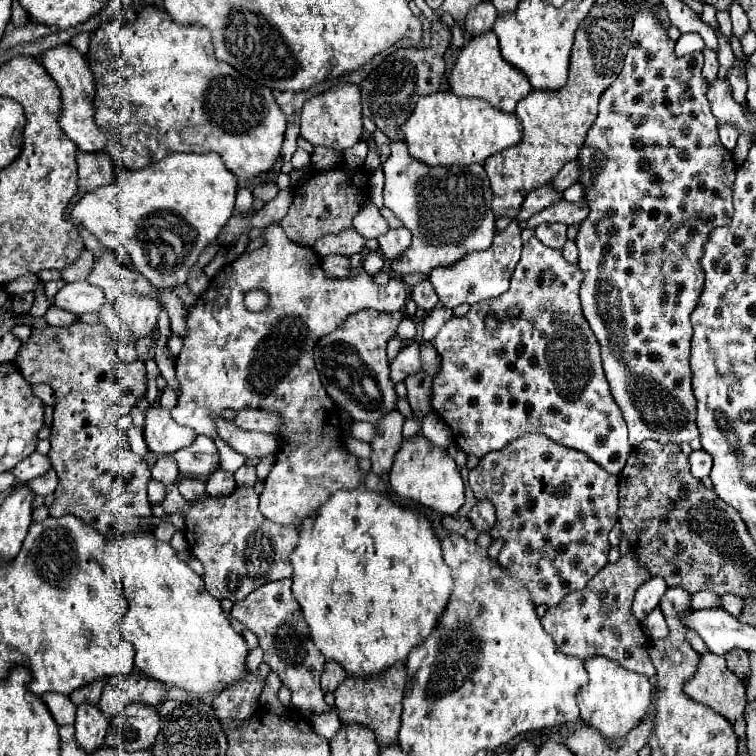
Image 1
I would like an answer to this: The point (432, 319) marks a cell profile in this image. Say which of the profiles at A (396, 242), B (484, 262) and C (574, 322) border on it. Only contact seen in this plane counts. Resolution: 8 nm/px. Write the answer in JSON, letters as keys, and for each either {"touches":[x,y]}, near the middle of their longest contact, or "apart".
{"A":"apart","B":{"touches":[445,307]},"C":{"touches":[440,329]}}

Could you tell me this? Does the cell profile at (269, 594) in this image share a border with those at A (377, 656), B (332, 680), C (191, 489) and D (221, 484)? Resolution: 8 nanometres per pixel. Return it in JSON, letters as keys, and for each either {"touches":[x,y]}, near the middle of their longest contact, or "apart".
{"A":{"touches":[306,622]},"B":{"touches":[320,678]},"C":"apart","D":"apart"}

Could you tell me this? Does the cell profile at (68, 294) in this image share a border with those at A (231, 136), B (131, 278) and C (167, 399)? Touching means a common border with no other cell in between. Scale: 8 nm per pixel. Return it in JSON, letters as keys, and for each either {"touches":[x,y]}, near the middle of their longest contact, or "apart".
{"A":"apart","B":{"touches":[96,285]},"C":"apart"}

